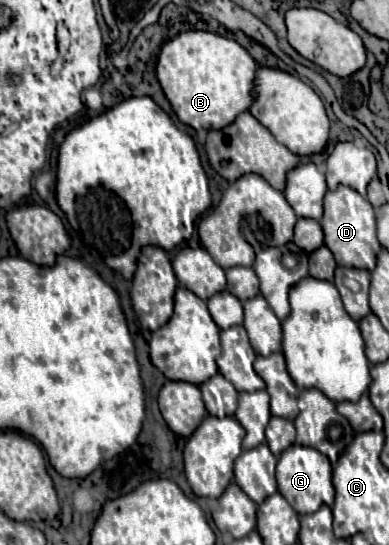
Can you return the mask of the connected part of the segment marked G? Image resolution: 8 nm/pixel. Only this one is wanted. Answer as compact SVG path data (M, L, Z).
M292 446L284 450L282 456L278 458L276 480L278 480L278 492L292 504L292 508L296 508L298 514L312 514L320 506L332 506L334 502L332 464L316 448Z

